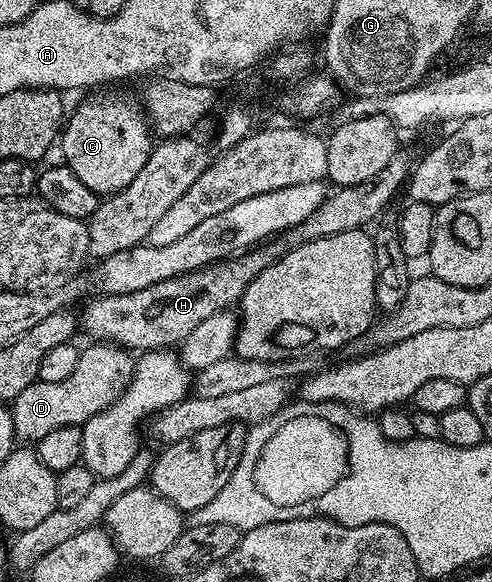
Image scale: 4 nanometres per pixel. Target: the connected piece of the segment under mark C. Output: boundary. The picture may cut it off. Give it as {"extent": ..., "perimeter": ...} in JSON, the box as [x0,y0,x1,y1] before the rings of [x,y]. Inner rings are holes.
{"extent":[58,90,154,198],"perimeter":[[[112,90],[89,95],[89,100],[82,101],[73,112],[71,109],[58,137],[58,148],[64,151],[63,163],[101,198],[130,186],[154,147],[154,136],[141,105],[120,92],[108,91]]]}

